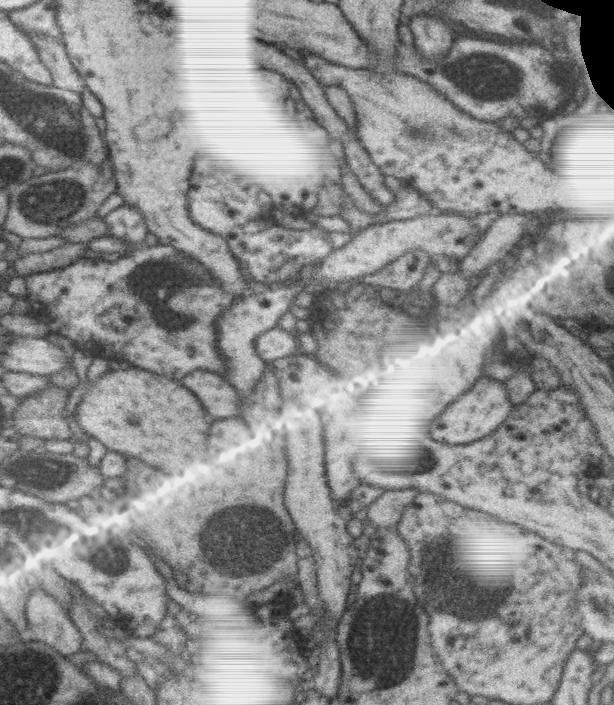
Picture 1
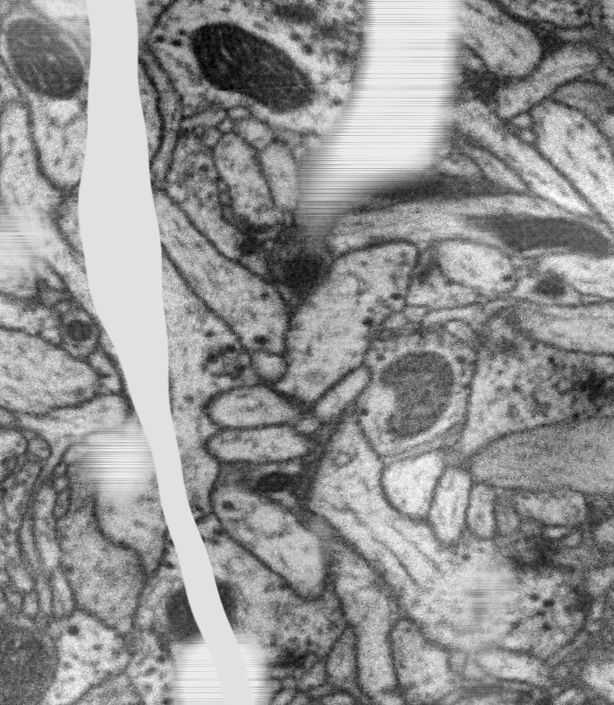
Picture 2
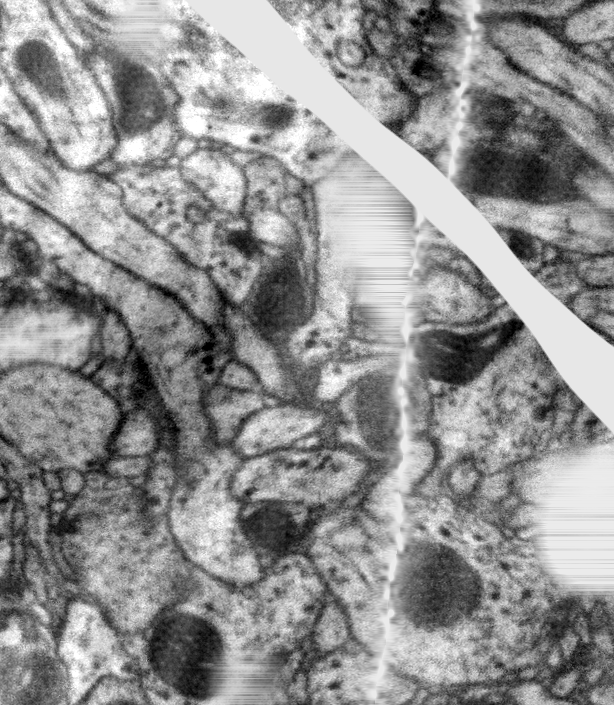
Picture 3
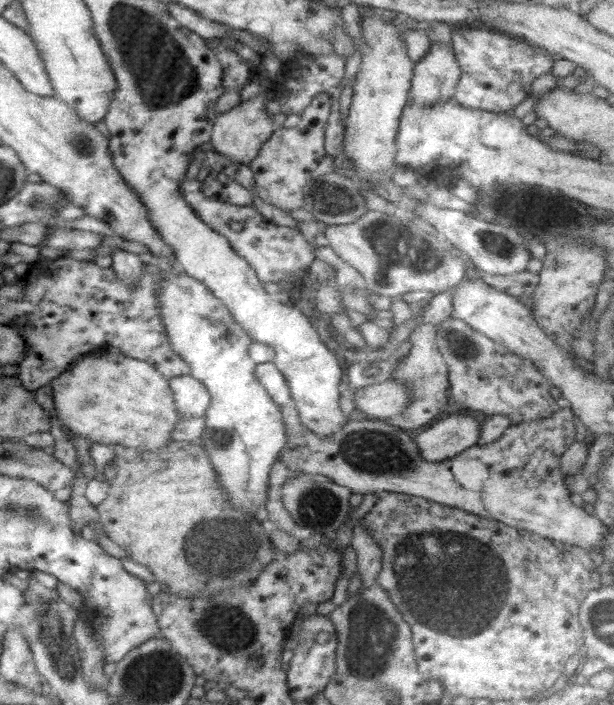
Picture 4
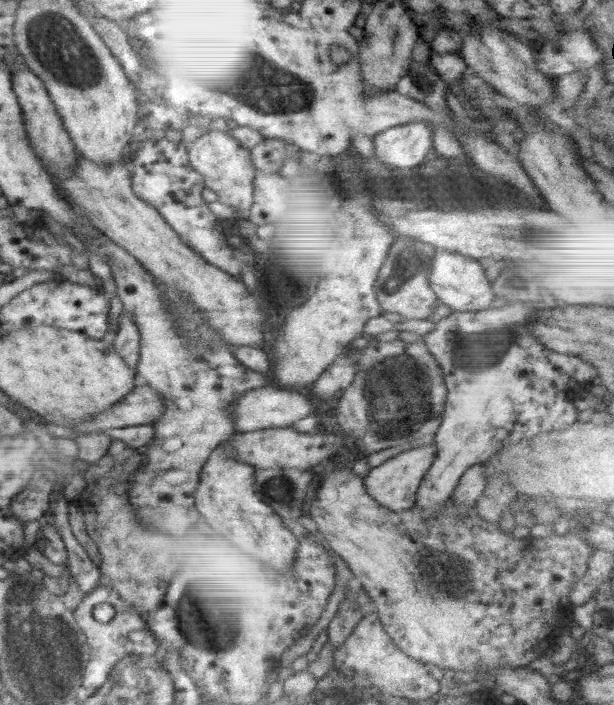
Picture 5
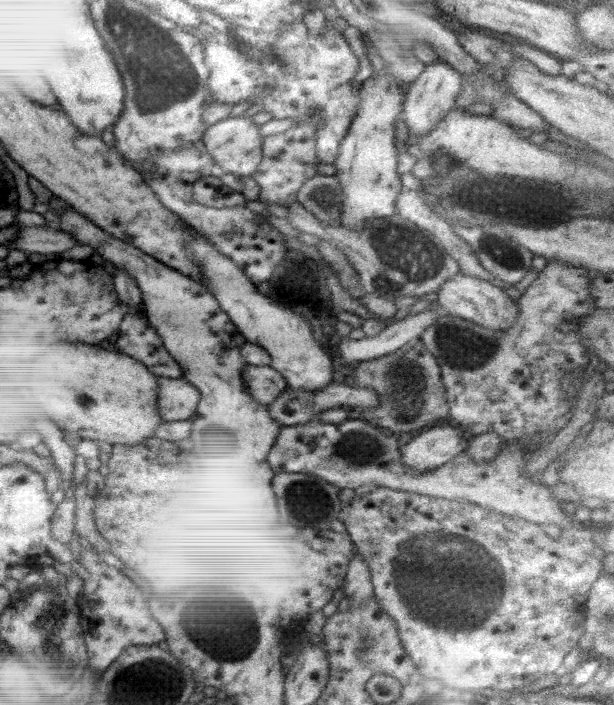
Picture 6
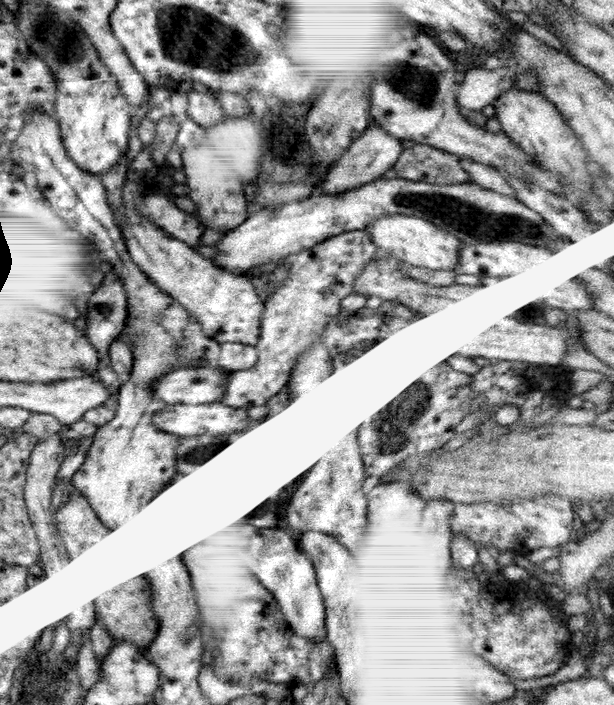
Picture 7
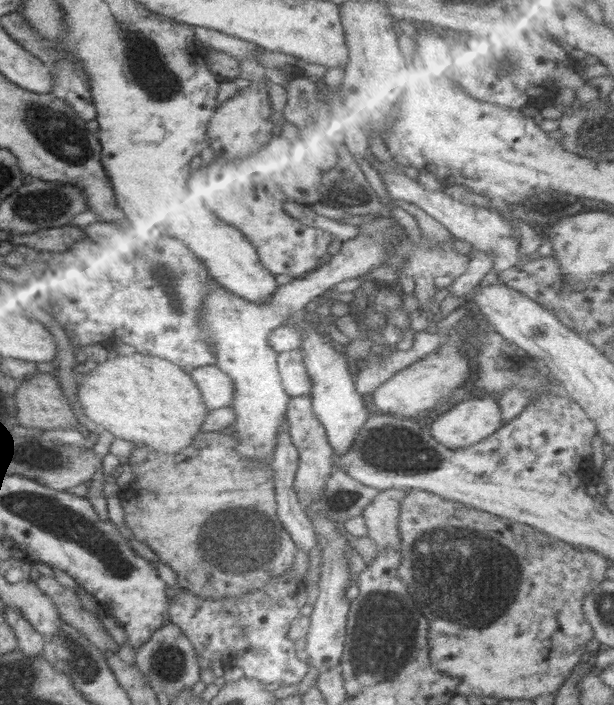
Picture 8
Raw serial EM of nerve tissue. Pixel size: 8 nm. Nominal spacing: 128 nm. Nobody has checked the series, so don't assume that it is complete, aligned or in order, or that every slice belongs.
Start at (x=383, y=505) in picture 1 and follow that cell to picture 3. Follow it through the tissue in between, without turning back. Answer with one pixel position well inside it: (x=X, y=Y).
(x=330, y=632)

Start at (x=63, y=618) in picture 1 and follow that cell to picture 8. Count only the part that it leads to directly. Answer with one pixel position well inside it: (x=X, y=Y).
(x=38, y=609)

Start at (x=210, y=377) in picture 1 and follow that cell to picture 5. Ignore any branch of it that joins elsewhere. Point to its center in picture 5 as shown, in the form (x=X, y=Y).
(x=143, y=406)

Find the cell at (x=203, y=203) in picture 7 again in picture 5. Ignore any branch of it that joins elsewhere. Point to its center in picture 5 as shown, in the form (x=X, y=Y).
(x=227, y=168)

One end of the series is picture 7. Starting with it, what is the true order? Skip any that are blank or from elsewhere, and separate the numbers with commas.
7, 2, 5, 3, 6, 4, 8, 1

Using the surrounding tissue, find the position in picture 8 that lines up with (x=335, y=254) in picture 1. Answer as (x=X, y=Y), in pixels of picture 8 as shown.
(x=352, y=244)

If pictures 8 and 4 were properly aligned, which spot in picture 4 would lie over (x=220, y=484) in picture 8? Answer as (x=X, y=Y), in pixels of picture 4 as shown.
(x=210, y=490)

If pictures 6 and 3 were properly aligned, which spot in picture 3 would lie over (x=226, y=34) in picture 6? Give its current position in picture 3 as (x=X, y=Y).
(x=205, y=63)

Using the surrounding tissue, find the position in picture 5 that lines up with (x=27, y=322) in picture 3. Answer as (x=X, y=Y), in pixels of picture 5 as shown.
(x=46, y=295)

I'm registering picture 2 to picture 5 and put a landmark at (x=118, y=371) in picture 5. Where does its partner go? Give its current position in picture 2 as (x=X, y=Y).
(x=93, y=376)

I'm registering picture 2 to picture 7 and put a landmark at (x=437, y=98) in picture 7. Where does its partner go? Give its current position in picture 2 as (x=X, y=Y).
(x=460, y=109)

